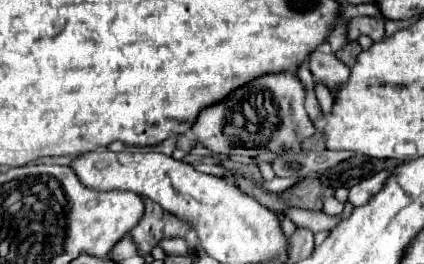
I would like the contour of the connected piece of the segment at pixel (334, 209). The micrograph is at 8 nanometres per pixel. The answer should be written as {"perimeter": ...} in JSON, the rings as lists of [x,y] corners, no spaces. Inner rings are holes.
{"perimeter":[[[324,188],[324,206],[322,206],[322,212],[328,214],[328,216],[340,216],[342,210],[344,210],[344,204],[336,202],[332,192],[334,192],[332,188]]]}

